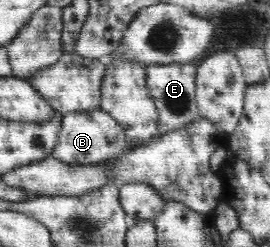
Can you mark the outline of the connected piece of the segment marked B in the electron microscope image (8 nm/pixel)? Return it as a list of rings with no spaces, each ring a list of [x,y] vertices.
[[[101,109],[88,113],[65,114],[62,119],[62,128],[57,137],[57,144],[51,156],[67,164],[95,164],[102,160],[116,158],[126,151],[125,132],[120,125]]]

